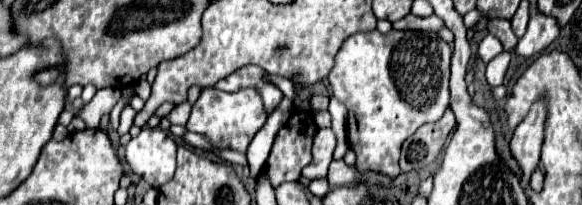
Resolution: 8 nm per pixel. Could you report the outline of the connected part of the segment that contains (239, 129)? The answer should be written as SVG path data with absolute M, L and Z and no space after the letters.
M215 87L201 89L197 103L191 109L191 117L187 121L187 129L207 137L219 149L233 149L233 151L247 151L253 135L263 127L267 115L263 111L263 103L259 101L259 93L253 89L225 93Z

